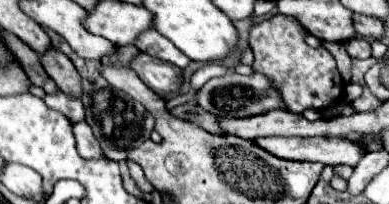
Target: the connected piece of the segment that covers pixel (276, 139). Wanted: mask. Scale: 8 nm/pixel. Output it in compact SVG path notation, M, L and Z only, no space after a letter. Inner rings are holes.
M269 136L269 138L255 138L253 140L259 148L271 152L277 158L283 160L307 160L307 162L321 162L329 166L347 164L355 166L363 158L363 148L359 144L351 144L347 140L339 138L281 138L281 136Z

